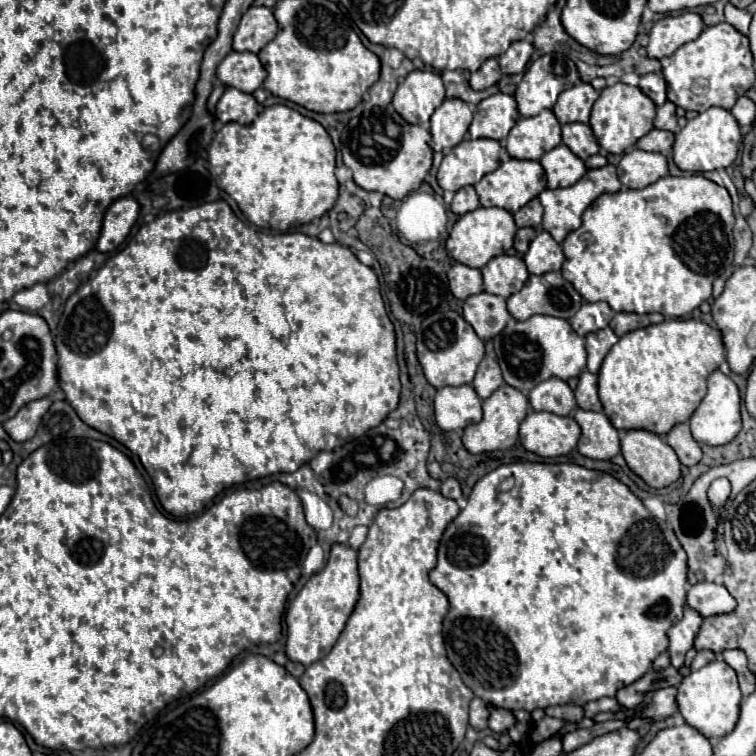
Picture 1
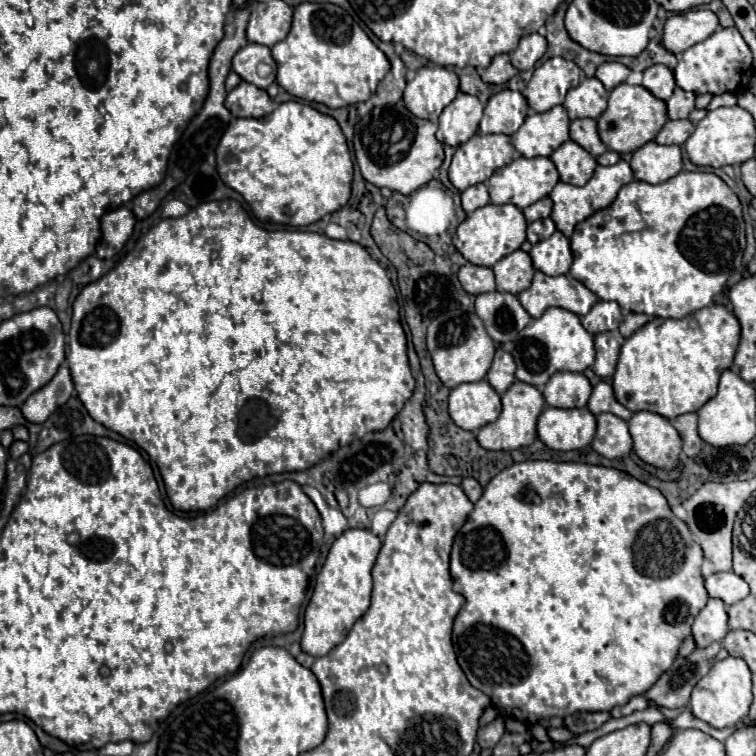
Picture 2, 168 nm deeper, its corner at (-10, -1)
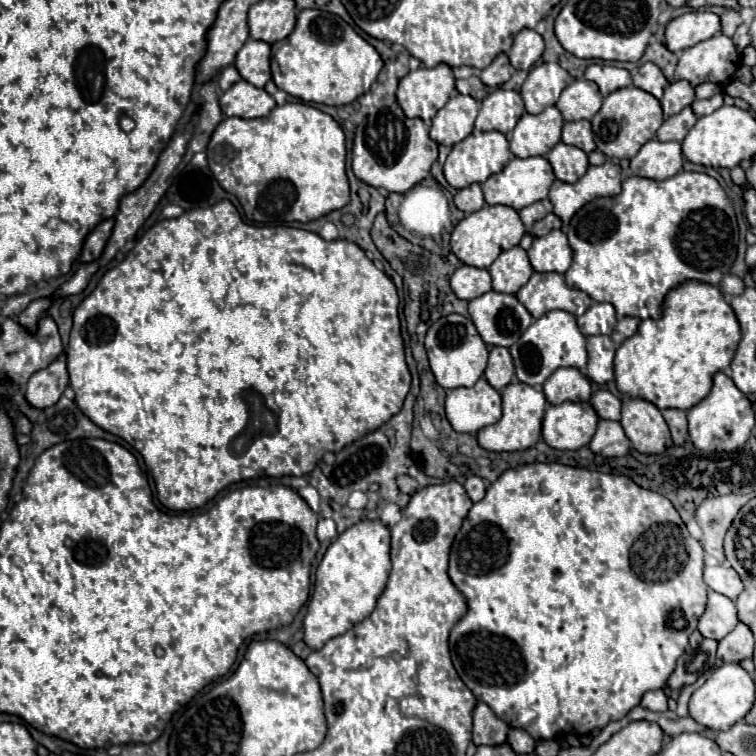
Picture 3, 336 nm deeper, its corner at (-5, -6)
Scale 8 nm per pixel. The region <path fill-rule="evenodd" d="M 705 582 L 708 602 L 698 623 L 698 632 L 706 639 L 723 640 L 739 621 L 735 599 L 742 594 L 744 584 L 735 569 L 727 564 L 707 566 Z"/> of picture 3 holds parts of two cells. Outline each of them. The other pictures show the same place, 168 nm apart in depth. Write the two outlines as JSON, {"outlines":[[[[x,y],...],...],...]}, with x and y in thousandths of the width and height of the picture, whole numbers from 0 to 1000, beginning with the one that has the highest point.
{"outlines":[[[[962,746],[951,749],[935,749],[933,751],[933,770],[937,779],[972,795],[981,786],[984,772],[972,753]]],[[[937,779],[937,796],[923,824],[923,836],[934,845],[956,847],[978,821],[972,796]]]]}

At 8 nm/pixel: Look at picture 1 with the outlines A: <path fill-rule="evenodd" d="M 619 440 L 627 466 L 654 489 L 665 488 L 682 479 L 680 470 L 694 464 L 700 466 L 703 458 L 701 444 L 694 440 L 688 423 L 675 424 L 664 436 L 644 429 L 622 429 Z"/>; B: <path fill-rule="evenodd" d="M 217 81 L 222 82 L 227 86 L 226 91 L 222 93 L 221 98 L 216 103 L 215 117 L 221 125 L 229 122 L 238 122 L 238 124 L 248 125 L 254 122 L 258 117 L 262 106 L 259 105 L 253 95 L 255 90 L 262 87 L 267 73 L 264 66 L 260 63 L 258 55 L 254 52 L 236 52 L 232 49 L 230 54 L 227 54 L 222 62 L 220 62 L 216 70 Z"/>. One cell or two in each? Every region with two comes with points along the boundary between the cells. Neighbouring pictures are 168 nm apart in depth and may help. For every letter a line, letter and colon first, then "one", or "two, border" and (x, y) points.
A: two, border (664, 436), (664, 440), (673, 449), (682, 468)
B: two, border (227, 87), (236, 87), (252, 94)

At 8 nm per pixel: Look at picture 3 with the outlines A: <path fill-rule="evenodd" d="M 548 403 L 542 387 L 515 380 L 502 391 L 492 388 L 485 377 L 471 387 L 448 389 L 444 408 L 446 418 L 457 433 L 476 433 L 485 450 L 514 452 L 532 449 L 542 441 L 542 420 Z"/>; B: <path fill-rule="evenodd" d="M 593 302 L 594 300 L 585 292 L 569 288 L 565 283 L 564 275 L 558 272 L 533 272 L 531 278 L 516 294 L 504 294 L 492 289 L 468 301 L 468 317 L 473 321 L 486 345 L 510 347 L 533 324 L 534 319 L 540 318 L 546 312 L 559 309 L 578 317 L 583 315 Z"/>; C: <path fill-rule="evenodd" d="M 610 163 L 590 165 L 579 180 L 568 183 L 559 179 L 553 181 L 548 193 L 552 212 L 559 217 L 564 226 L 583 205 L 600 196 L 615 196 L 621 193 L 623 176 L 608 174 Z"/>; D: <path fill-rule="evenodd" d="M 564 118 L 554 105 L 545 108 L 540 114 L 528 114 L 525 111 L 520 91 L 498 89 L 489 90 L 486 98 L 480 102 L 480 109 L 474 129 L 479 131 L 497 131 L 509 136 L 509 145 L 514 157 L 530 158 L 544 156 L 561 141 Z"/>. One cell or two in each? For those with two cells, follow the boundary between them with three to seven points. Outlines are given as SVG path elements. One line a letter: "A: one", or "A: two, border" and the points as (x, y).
A: two, border (500, 391), (501, 416), (493, 423), (482, 427), (476, 433)
B: two, border (516, 294), (518, 301), (534, 318)
C: one
D: two, border (525, 113), (517, 120), (509, 135)

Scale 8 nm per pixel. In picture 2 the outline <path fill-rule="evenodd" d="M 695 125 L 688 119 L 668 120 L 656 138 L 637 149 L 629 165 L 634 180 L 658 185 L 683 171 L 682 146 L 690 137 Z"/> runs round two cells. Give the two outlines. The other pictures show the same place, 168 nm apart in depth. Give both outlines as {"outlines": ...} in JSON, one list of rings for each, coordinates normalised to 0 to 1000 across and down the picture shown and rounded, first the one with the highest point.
{"outlines":[[[[910,157],[884,159],[868,179],[865,188],[873,192],[897,192],[902,194],[918,171],[919,165]]],[[[862,185],[839,201],[832,218],[839,238],[870,245],[903,226],[903,206],[901,193],[873,192]]]]}

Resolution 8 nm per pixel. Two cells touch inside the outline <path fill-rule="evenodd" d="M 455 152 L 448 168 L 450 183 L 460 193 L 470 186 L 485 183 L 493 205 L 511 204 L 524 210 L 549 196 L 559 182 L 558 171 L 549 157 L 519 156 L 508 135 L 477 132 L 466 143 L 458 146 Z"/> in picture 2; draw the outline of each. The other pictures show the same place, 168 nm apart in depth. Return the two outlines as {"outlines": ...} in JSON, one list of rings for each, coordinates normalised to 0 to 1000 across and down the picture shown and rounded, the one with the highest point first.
{"outlines":[[[[635,175],[606,193],[602,201],[593,235],[608,255],[622,246],[642,242],[653,226],[673,218],[685,206],[676,180]]],[[[685,205],[673,218],[653,226],[642,239],[642,245],[652,271],[676,270],[693,278],[709,266],[726,259],[738,241],[738,226],[726,208],[697,209]]]]}

